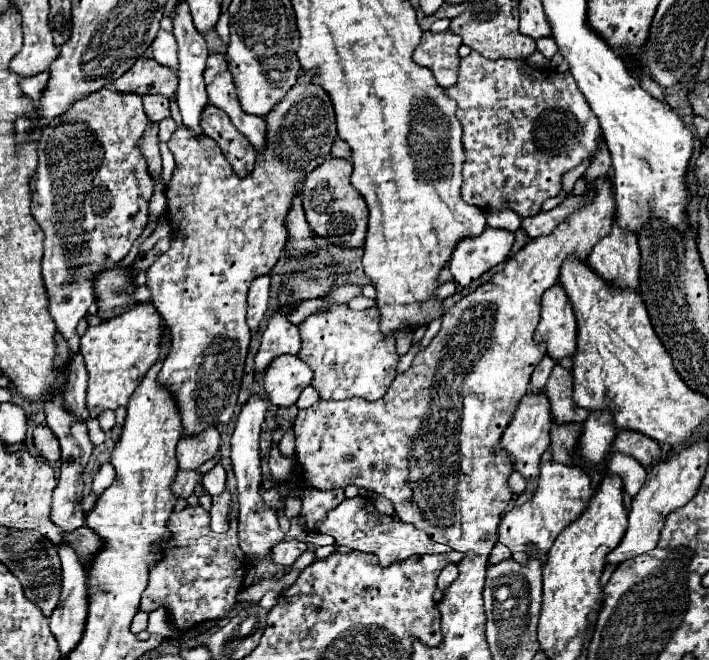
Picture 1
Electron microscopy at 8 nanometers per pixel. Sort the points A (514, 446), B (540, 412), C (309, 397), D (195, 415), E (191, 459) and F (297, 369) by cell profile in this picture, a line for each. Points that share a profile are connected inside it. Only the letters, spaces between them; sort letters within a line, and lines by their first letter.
A B
C
D
E
F

